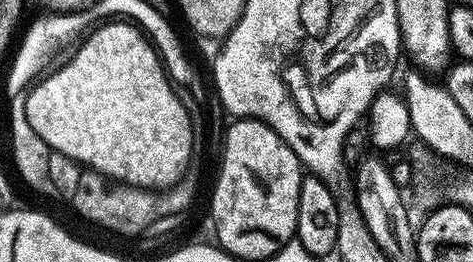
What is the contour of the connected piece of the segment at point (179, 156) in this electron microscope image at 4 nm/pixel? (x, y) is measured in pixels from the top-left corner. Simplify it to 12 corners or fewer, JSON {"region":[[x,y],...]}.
{"region":[[106,27],[30,123],[110,180],[172,187],[196,132],[163,62]]}

